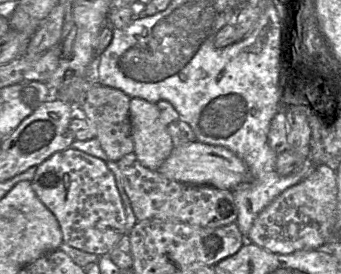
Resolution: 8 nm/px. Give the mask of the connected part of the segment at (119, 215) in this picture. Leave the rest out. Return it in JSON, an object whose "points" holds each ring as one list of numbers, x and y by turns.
{"points":[[69,147,38,165,31,184,38,199,58,220,63,243,103,256,126,234,125,209,105,161]]}

